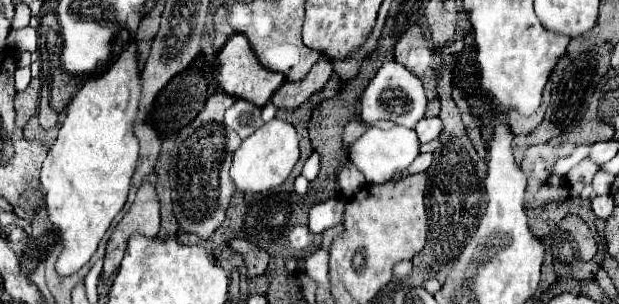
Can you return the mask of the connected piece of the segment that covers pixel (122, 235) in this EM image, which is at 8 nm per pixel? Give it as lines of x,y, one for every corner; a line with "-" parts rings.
144,183
138,189
136,199
130,205
128,213
120,219
120,223
114,227
108,239
102,277
110,277
118,269
132,233
156,237
158,227
160,227
160,203
156,195
156,187
154,183

